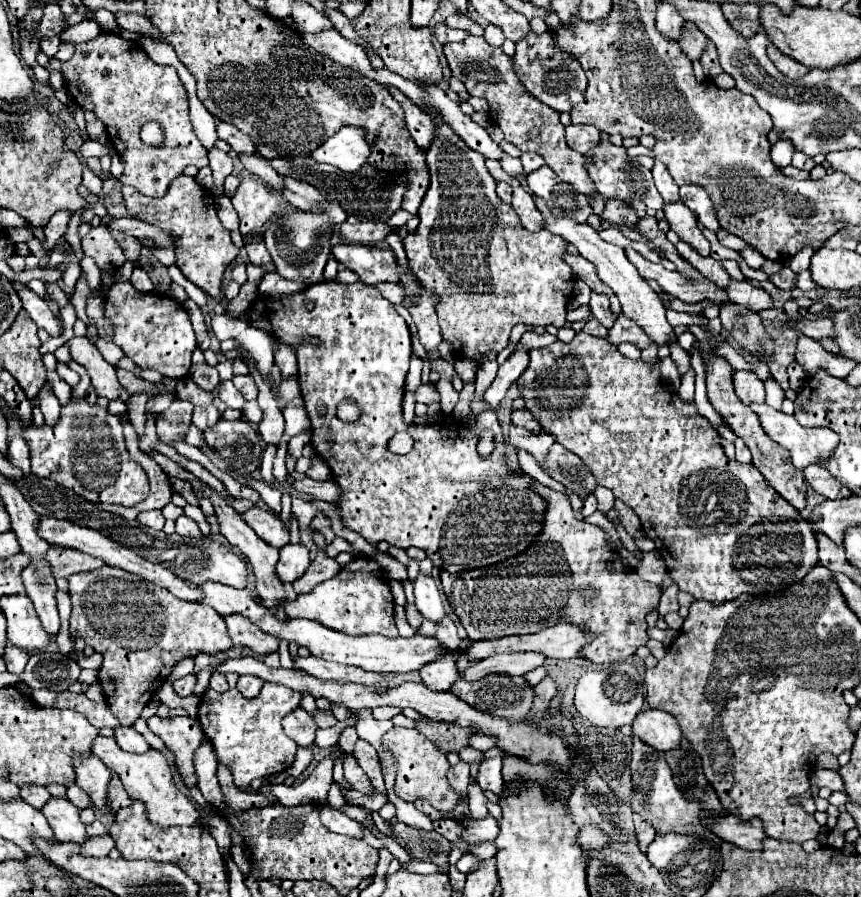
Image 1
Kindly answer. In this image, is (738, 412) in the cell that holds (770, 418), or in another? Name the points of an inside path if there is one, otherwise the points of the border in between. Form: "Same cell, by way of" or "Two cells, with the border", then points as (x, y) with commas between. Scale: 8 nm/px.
Two cells, with the border (750, 406), (750, 409), (760, 420), (762, 429), (778, 445), (788, 449), (792, 463), (799, 470), (803, 470)

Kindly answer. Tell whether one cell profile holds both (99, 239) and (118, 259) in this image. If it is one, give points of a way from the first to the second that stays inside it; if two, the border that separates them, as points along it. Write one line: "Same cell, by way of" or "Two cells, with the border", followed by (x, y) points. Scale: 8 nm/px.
Same cell, by way of (110, 250)

